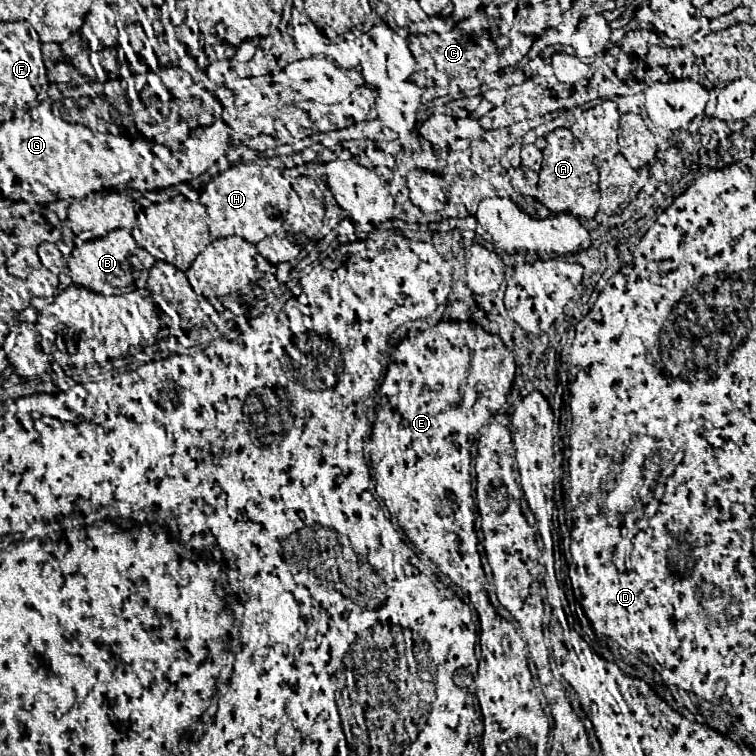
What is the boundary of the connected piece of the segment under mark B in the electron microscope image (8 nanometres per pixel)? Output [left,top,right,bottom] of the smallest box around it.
[69,229,157,295]

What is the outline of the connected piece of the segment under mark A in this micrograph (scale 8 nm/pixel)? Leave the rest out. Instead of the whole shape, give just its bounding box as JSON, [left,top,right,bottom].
[535,129,599,219]

